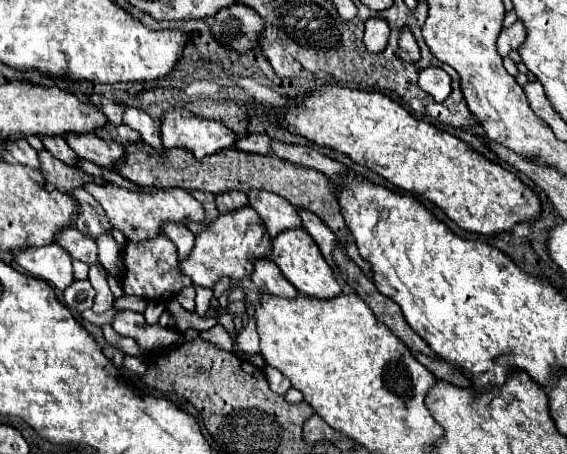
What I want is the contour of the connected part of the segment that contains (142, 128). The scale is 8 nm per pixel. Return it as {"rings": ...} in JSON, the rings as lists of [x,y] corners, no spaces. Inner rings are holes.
{"rings":[[[123,106],[123,124],[133,128],[135,132],[139,132],[139,136],[145,144],[155,146],[155,150],[163,150],[161,140],[159,140],[159,128],[155,126],[153,118],[149,114],[145,114],[143,110]]]}

